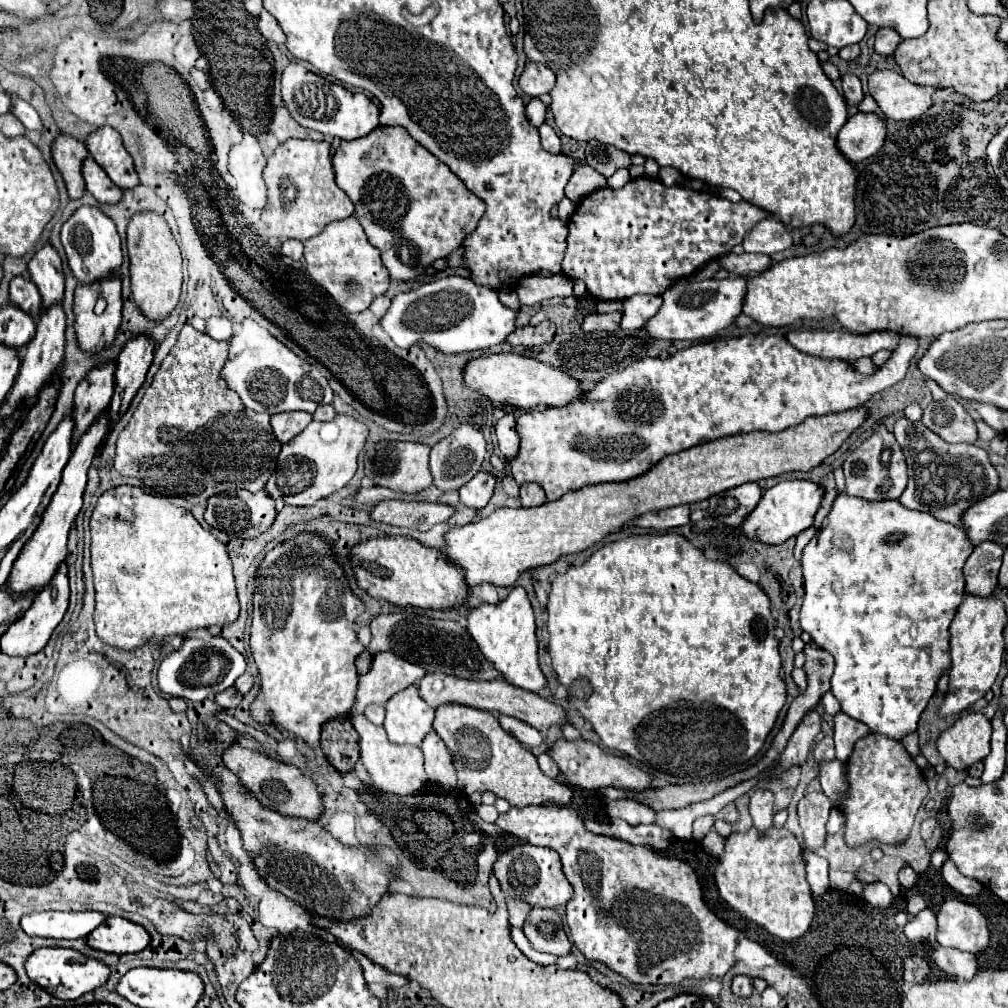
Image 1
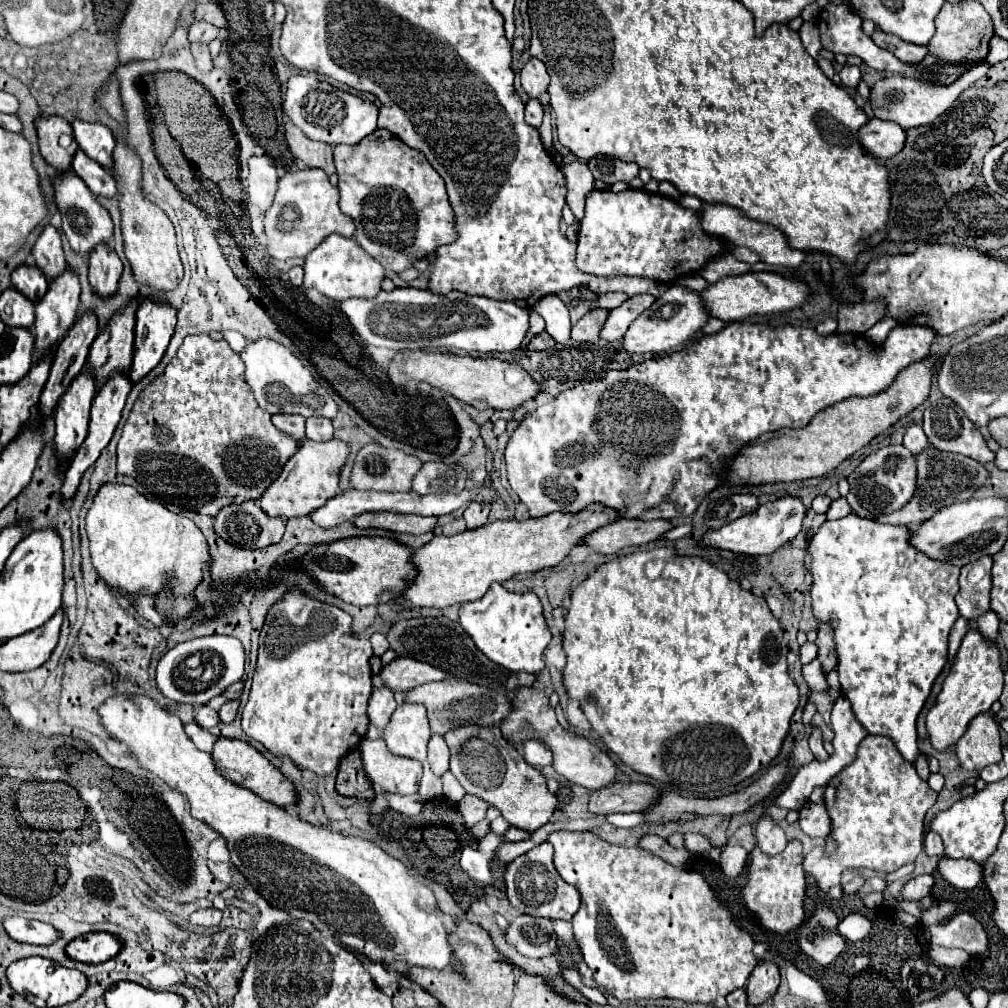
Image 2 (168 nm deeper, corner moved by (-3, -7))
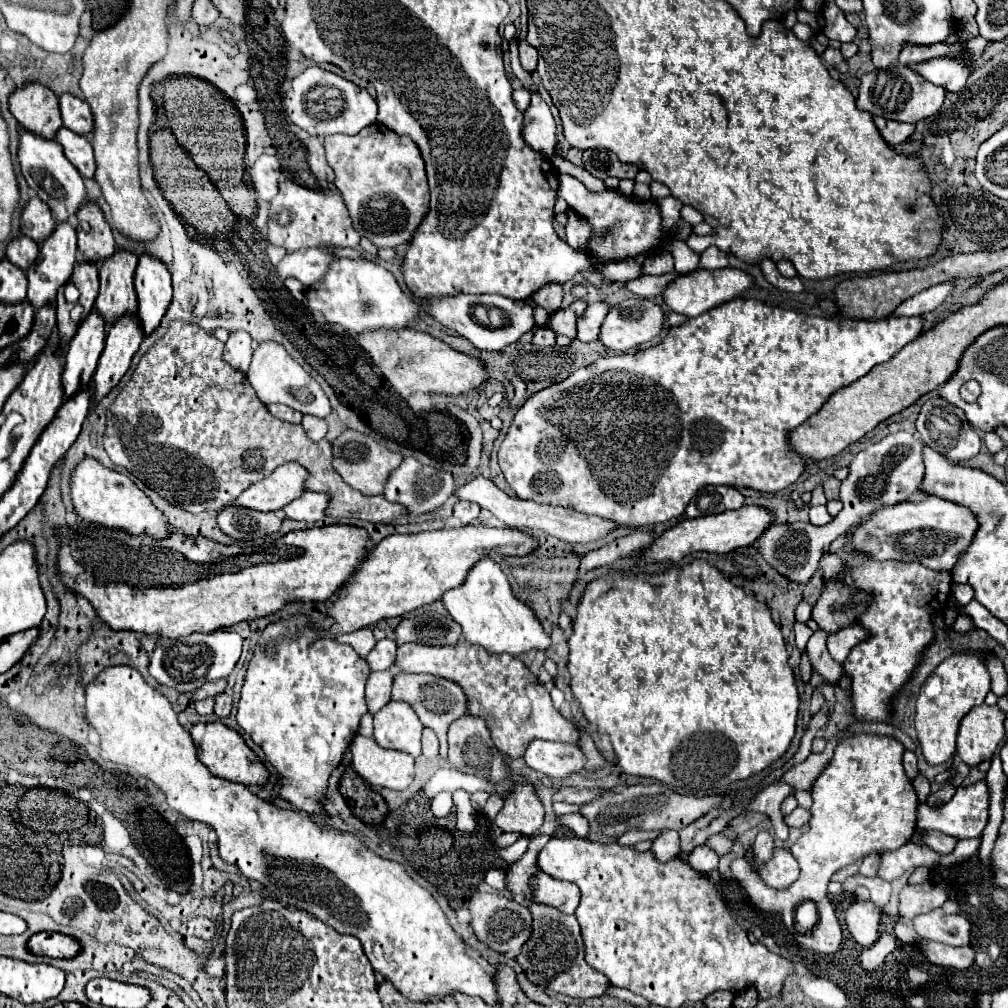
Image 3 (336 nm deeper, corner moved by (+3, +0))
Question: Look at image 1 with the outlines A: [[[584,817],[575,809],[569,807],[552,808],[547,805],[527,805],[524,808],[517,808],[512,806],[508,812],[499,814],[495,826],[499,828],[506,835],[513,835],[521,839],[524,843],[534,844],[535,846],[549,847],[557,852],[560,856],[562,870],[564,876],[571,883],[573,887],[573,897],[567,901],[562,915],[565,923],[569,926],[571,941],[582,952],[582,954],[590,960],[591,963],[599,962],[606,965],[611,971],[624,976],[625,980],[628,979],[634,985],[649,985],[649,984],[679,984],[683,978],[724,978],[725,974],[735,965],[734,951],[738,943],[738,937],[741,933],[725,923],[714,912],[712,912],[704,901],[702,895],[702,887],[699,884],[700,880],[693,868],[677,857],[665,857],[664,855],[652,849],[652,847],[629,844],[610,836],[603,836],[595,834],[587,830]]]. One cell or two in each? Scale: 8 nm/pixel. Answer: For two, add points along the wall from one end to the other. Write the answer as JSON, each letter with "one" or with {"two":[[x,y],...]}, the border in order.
{"A":"one"}

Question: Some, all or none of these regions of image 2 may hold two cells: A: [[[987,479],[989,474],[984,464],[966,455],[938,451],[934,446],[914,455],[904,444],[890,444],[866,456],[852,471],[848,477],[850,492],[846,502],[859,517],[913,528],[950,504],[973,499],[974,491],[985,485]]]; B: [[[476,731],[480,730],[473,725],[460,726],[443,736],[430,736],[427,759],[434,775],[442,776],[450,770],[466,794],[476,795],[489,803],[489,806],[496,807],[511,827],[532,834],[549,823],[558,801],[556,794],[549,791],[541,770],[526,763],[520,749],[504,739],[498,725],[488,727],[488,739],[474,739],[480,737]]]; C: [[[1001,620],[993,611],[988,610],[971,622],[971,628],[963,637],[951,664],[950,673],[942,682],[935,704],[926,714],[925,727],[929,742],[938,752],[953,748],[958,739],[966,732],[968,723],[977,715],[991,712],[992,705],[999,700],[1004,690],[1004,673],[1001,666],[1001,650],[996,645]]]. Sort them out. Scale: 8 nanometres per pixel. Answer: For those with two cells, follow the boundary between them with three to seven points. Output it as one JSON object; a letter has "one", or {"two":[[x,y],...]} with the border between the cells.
{"A":{"two":[[915,455],[916,481],[915,490],[911,498],[898,510],[881,514],[875,520]]},"B":{"two":[[443,735],[450,753],[448,760],[449,769]]},"C":{"two":[[971,627],[987,641],[995,644]]}}

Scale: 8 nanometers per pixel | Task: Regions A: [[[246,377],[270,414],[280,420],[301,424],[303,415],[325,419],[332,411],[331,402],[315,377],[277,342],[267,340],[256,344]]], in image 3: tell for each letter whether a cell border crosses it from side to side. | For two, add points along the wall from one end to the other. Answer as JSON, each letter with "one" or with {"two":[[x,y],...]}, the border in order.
{"A":{"two":[[267,405],[271,402],[277,402],[293,407],[303,414]]}}

